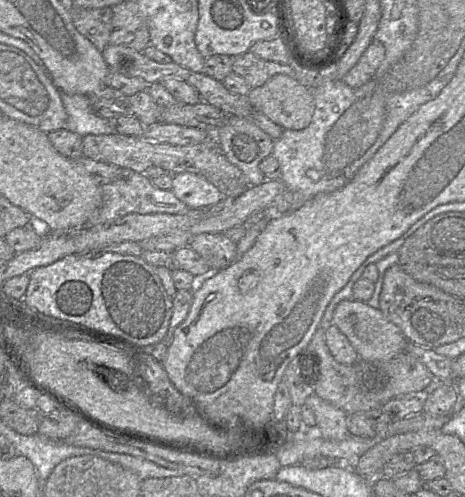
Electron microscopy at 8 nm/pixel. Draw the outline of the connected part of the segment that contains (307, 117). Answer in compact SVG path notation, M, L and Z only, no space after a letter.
M276 74L247 95L253 108L288 130L302 130L312 121L315 109L313 89L298 79Z

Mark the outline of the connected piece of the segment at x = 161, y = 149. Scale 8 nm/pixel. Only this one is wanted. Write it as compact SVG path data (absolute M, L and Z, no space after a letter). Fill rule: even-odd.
M117 133L87 135L83 137L82 152L84 157L114 164L136 173L143 173L151 167L160 167L170 174L182 172L198 174L217 187L223 198L237 198L250 187L242 171L228 161L213 135L201 143L186 146L160 143L147 140L142 136L134 137Z

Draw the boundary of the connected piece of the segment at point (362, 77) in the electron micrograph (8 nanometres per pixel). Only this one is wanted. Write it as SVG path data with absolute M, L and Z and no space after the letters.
M373 40L357 64L344 76L344 83L352 88L358 88L364 85L374 76L384 58L384 45L379 41Z

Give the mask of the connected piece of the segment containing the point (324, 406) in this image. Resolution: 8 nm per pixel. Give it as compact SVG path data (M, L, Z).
M314 393L306 399L305 403L313 410L316 426L319 428L323 438L339 442L349 435L347 414L344 411Z

